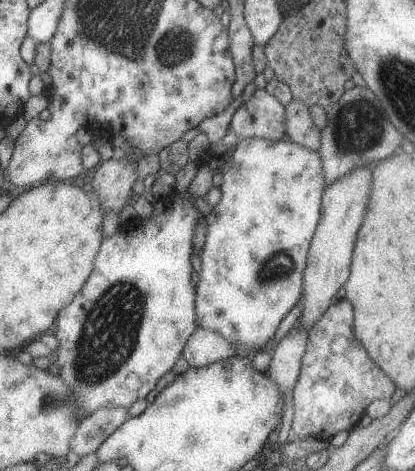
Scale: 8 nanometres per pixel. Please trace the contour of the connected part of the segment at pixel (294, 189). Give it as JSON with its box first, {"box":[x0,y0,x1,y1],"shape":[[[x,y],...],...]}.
{"box":[195,136,327,354],"shape":[[[254,136],[240,137],[236,150],[230,153],[230,157],[221,169],[221,172],[223,174],[223,183],[220,188],[220,203],[215,205],[213,212],[206,217],[207,235],[204,252],[201,254],[201,272],[199,275],[197,296],[195,298],[198,326],[218,331],[229,342],[233,342],[235,348],[243,345],[247,349],[250,349],[253,354],[270,347],[270,343],[273,340],[274,334],[276,334],[276,330],[278,330],[278,326],[280,326],[280,322],[282,322],[282,319],[292,310],[298,300],[300,300],[300,296],[303,293],[303,276],[307,265],[309,246],[320,222],[322,197],[327,184],[325,183],[323,162],[320,153],[309,148],[304,148],[302,145],[293,143],[291,140],[286,142],[286,140],[269,141],[268,139],[259,139]]]}

